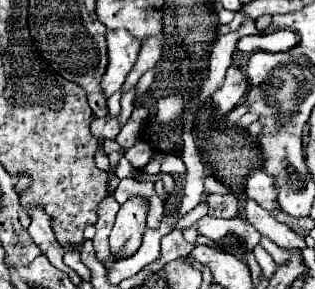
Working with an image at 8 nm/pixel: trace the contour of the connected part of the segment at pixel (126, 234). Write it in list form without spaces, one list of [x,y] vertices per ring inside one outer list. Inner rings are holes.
[[[133,195],[125,205],[121,205],[109,243],[111,251],[117,257],[129,257],[139,249],[141,237],[147,229],[145,223],[147,211],[149,211],[149,199],[141,195]]]

